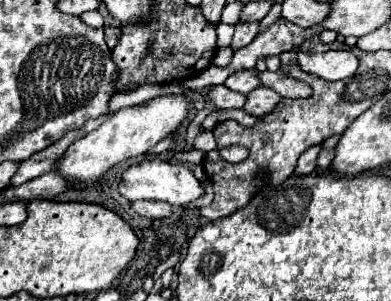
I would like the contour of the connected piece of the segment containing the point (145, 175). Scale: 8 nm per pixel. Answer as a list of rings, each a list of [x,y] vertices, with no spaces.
[[[151,159],[151,161],[133,163],[131,167],[127,167],[123,171],[119,193],[129,201],[147,199],[147,201],[165,201],[165,203],[171,203],[175,207],[185,207],[187,203],[199,199],[203,195],[203,189],[187,167],[173,165],[173,163],[167,163],[161,159]]]

